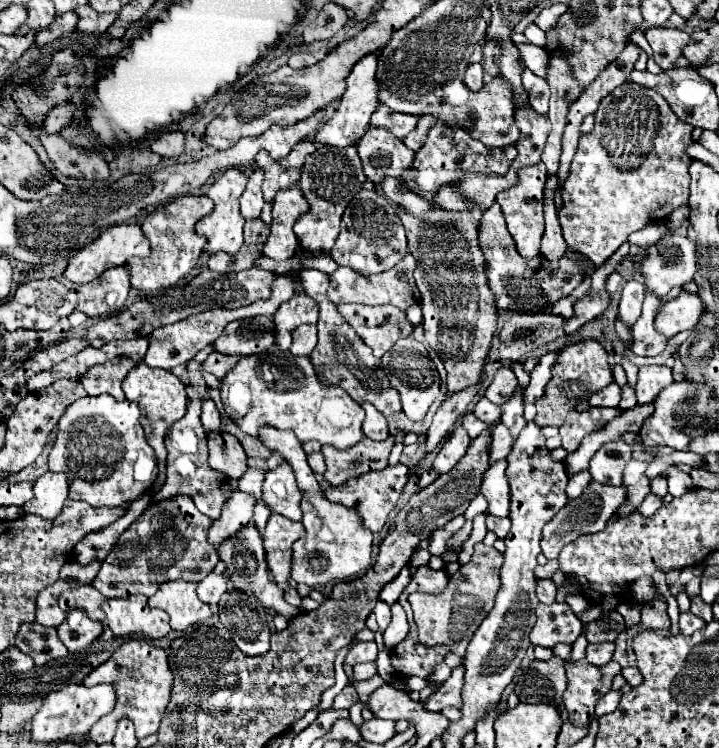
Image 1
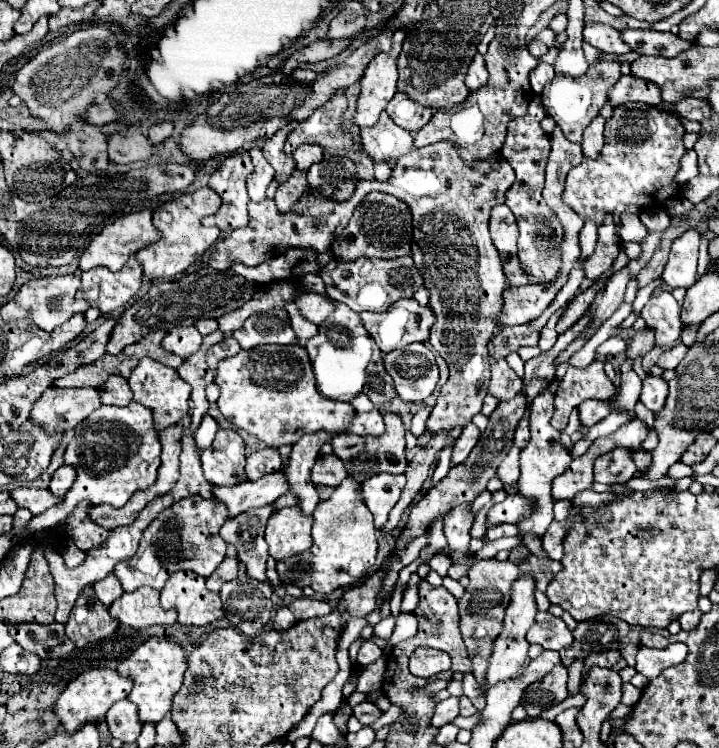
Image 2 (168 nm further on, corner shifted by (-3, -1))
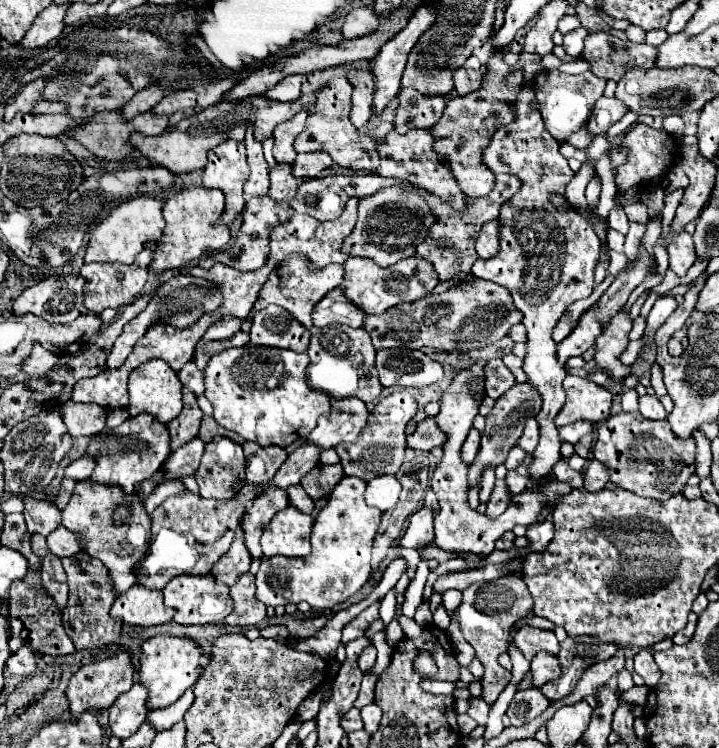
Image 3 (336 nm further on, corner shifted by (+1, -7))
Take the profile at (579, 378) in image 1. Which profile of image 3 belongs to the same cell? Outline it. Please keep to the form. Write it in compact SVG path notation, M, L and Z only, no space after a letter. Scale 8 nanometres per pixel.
M567 375L563 381L563 391L567 393L567 401L555 417L557 427L563 427L577 419L589 419L591 423L599 423L609 417L611 393L605 387L589 379Z

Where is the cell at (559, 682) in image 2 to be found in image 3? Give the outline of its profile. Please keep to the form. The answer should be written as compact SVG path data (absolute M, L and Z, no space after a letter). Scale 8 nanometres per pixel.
M541 689L517 691L513 701L509 703L507 717L511 719L511 725L521 727L521 725L533 721L535 717L539 717L549 707L549 703L551 701L541 693Z

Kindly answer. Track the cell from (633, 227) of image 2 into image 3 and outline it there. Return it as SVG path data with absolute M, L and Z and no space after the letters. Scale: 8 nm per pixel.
M615 205L611 209L611 213L609 213L609 227L615 229L615 231L619 231L621 235L627 235L629 221L627 221L627 215L625 215L625 211L623 211L621 205Z

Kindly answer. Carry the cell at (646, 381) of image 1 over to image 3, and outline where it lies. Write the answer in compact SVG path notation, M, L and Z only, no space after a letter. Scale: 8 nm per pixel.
M643 395L643 397L639 397L639 411L647 419L665 419L667 417L665 407L661 405L661 401L655 395Z

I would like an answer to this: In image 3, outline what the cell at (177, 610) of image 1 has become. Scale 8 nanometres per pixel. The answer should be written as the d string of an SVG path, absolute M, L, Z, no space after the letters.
M177 575L163 589L165 605L175 609L173 621L179 625L209 625L221 623L233 611L233 601L229 597L229 587L213 583L213 575Z

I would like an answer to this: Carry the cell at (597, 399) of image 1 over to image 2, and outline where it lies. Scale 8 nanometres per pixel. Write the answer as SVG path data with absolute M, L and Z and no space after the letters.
M595 399L583 401L583 405L577 409L579 409L579 421L583 427L593 427L595 423L599 423L601 419L605 419L611 413L609 403L595 401Z

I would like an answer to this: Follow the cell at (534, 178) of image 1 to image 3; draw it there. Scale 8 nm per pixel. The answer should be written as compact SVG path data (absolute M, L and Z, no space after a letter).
M525 85L521 89L521 95L517 95L517 119L505 127L499 127L493 133L493 139L489 143L489 147L485 149L485 163L493 173L509 173L515 175L521 181L521 189L513 195L513 199L509 199L509 203L505 203L501 207L501 215L499 215L499 223L501 223L501 249L497 253L497 257L485 261L485 259L477 259L477 263L473 265L473 275L477 279L487 279L493 283L499 283L503 287L507 287L511 291L511 297L515 301L515 307L523 313L523 325L527 327L527 357L525 357L525 365L523 371L529 377L531 387L541 395L543 399L543 407L537 413L537 423L541 429L541 437L539 437L539 445L537 449L531 453L531 465L527 467L529 479L535 483L541 481L549 481L553 477L553 467L563 459L559 447L561 447L561 439L559 439L559 431L553 423L557 411L561 411L563 403L565 403L565 393L561 389L561 381L565 379L565 367L561 367L561 363L557 363L555 357L555 341L551 339L551 331L555 327L555 323L559 321L559 317L563 315L563 311L577 299L589 297L593 291L593 271L599 259L599 249L601 249L601 241L593 229L591 223L587 223L581 213L577 213L573 207L569 207L567 215L559 213L553 203L549 201L551 193L565 193L565 185L571 181L573 171L567 165L567 159L559 153L559 143L549 135L549 131L543 125L543 119L539 115L539 111L535 111L535 107L531 105L531 99L535 97L533 89L529 85Z

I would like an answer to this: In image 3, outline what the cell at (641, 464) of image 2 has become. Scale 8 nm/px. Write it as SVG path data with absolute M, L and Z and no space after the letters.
M621 411L603 421L597 431L597 443L593 449L595 459L609 463L609 467L613 467L613 483L635 495L669 499L669 495L681 493L687 485L687 479L695 473L694 438L687 439L685 443L681 443L681 439L673 439L673 433L669 431L669 423L665 419L653 421L645 419L639 411Z

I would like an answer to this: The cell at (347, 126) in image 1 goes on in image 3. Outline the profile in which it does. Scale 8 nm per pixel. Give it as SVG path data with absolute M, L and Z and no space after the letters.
M429 3L425 7L419 7L415 13L413 13L413 19L407 23L405 29L401 29L393 39L389 39L389 43L385 43L381 47L381 51L377 53L377 57L373 59L373 77L375 77L375 91L373 91L373 115L379 115L387 105L389 101L397 95L399 91L399 79L403 75L403 69L405 69L405 63L407 63L407 55L409 51L413 49L413 43L417 43L419 35L423 31L427 31L429 23L435 21L435 7L437 3Z

